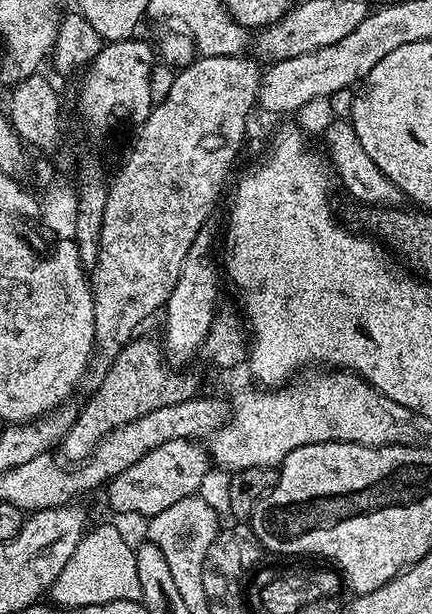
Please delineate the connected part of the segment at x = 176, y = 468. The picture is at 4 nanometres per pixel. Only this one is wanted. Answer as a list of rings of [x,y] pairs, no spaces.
[[[172,439],[172,443],[160,443],[160,447],[152,447],[152,451],[148,451],[148,455],[144,455],[140,459],[136,459],[136,463],[132,463],[132,467],[128,467],[128,471],[124,471],[120,475],[116,475],[105,486],[106,501],[118,513],[135,513],[142,519],[149,519],[165,511],[172,503],[177,503],[185,496],[192,496],[199,492],[200,487],[206,481],[206,476],[212,470],[212,462],[204,452],[197,440],[194,439]]]

